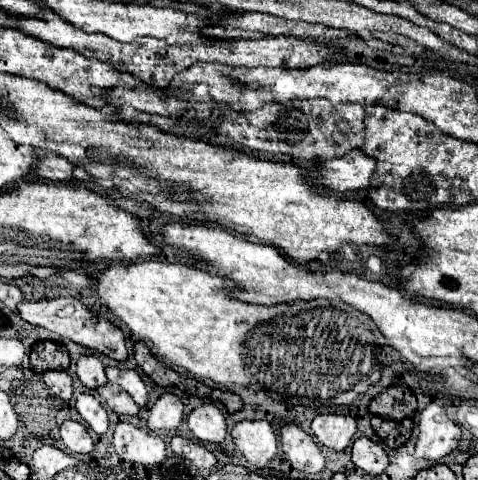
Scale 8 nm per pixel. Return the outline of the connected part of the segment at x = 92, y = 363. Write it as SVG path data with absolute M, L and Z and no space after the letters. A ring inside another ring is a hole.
M82 356L76 364L76 374L86 388L98 388L108 382L104 374L104 364L98 356Z

